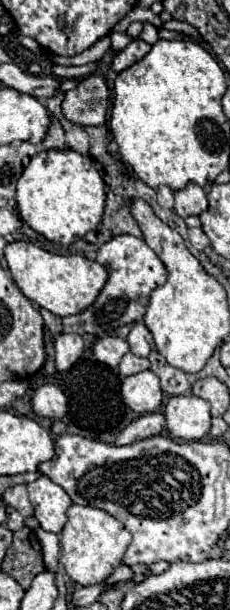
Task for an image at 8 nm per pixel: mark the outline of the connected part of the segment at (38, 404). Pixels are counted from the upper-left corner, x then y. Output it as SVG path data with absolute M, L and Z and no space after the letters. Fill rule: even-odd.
M42 384L32 396L32 410L44 418L62 418L68 410L68 402L56 384Z

